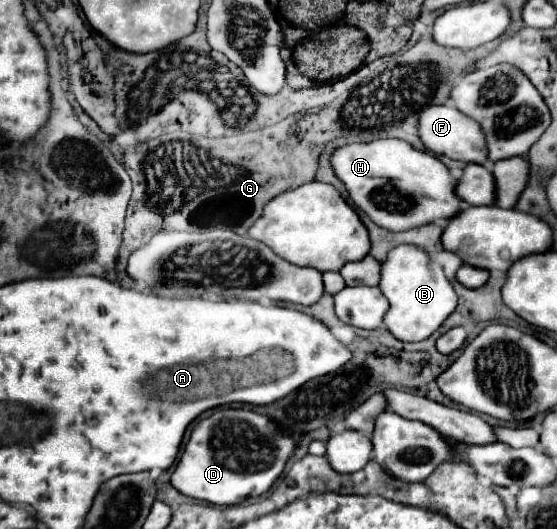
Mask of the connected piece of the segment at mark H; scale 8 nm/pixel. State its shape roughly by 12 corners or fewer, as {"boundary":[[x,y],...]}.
{"boundary":[[401,139],[341,147],[331,165],[389,231],[467,207],[435,155]]}

